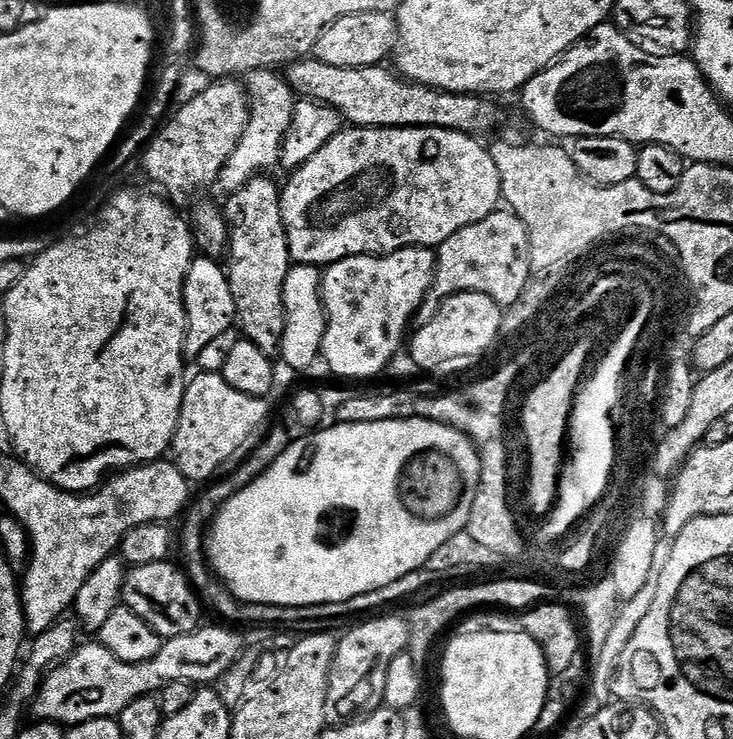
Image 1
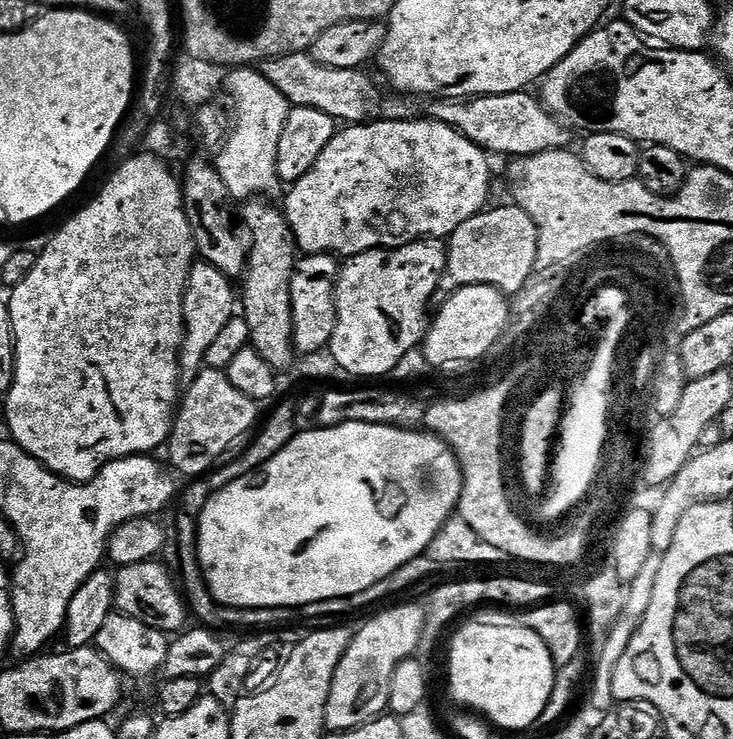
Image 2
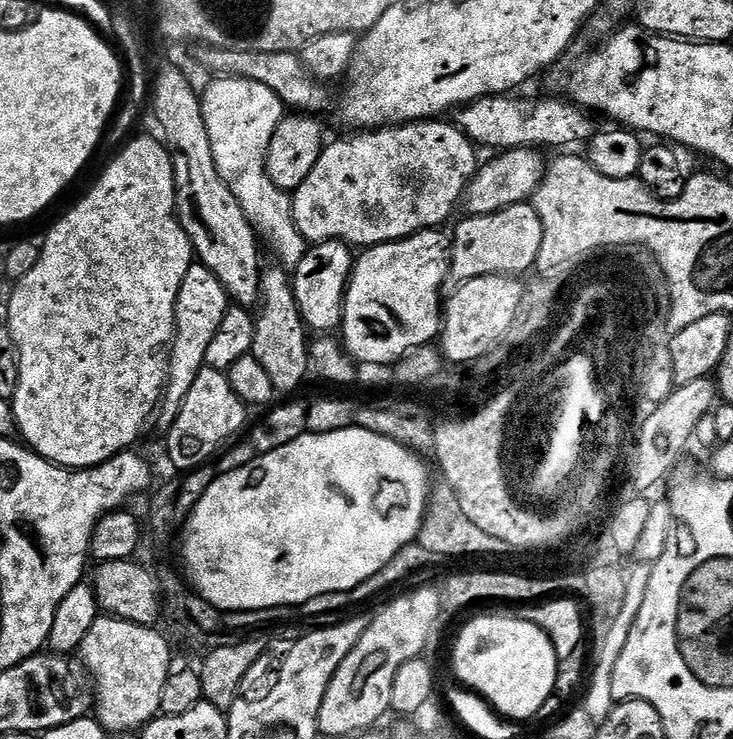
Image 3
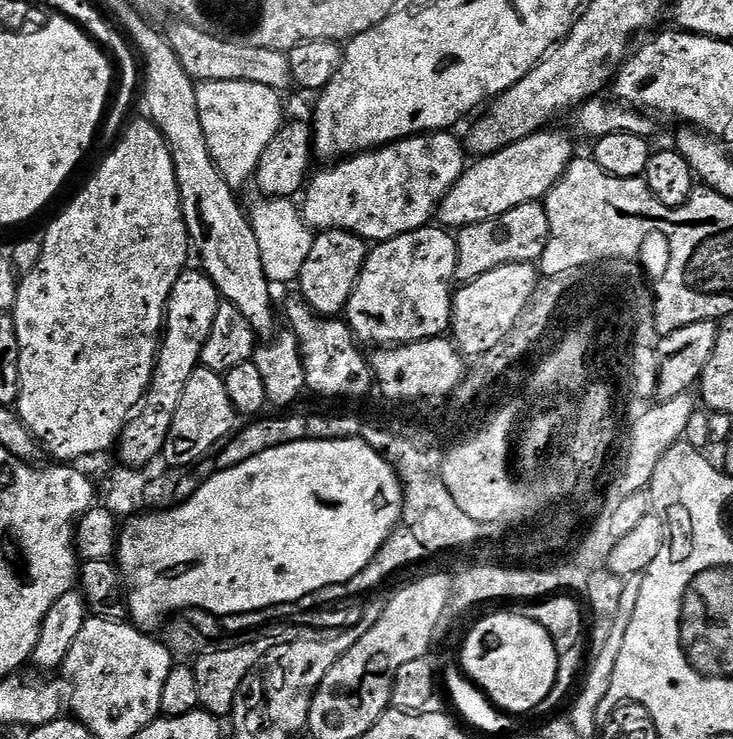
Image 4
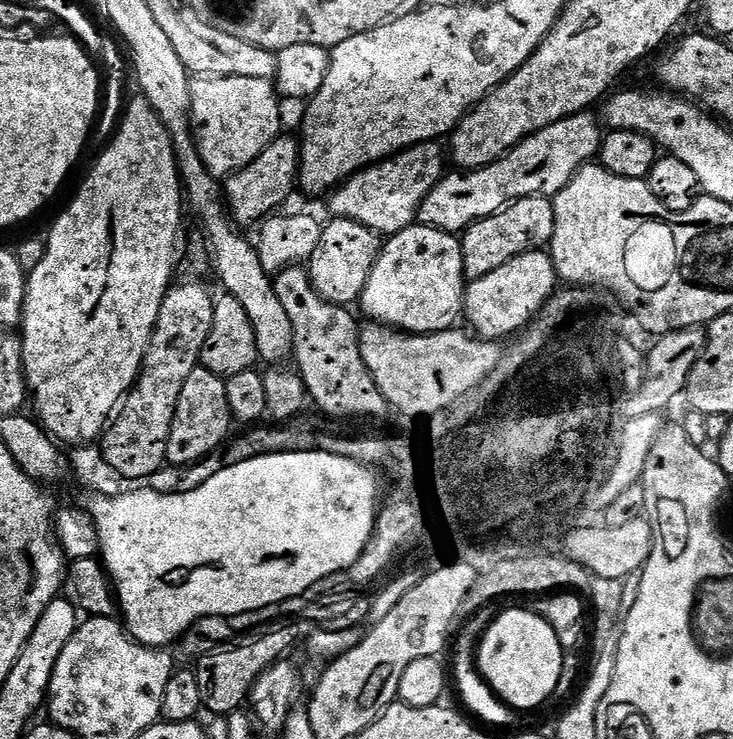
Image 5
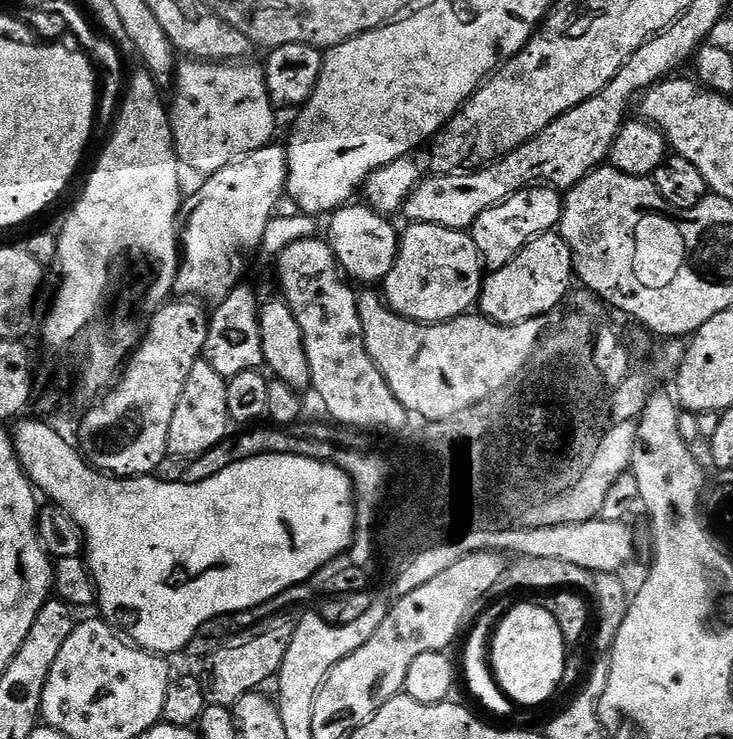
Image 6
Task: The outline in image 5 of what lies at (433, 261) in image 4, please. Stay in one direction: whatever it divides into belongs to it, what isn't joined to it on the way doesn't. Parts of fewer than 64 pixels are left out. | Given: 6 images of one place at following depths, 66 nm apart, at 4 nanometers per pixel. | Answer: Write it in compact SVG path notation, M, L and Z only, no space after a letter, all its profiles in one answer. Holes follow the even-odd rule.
M417 222L383 241L380 257L374 262L374 270L370 270L370 278L358 304L359 307L364 307L369 321L386 324L401 332L413 334L446 332L455 329L456 319L464 316L465 291L463 243L453 233L443 232L430 227L429 224Z

